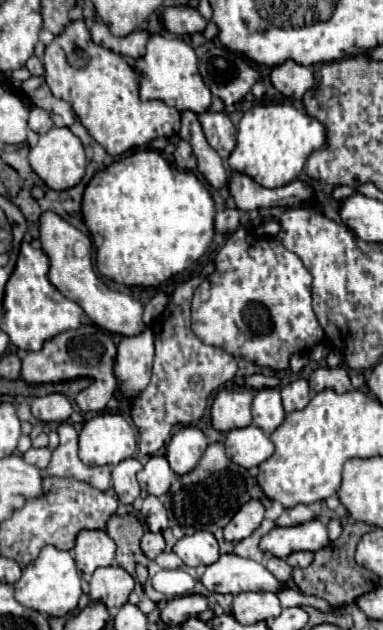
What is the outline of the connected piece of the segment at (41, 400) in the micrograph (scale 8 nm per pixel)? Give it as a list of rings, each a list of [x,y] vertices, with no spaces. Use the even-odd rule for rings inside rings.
[[[52,393],[32,399],[32,415],[48,423],[64,423],[72,415],[72,405],[66,395]]]

